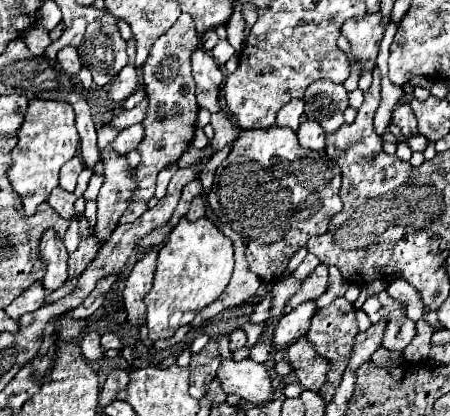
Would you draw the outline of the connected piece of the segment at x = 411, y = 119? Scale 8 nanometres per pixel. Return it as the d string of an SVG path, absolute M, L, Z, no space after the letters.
M407 102L395 106L395 110L391 114L391 124L395 124L405 136L417 132L417 120L415 120L415 114Z

